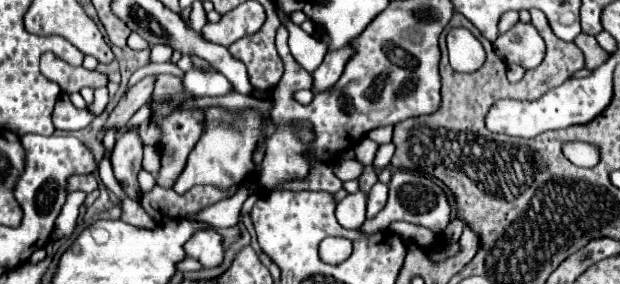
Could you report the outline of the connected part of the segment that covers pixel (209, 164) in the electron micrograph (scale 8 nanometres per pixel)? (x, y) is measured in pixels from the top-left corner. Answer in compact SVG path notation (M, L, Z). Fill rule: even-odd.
M206 106L204 110L204 128L198 144L188 154L186 166L174 182L174 190L178 194L192 188L192 184L212 184L218 188L228 188L232 184L240 184L248 174L254 172L252 152L258 140L270 138L276 132L276 122L270 112L260 112L258 108L230 110L224 106Z

